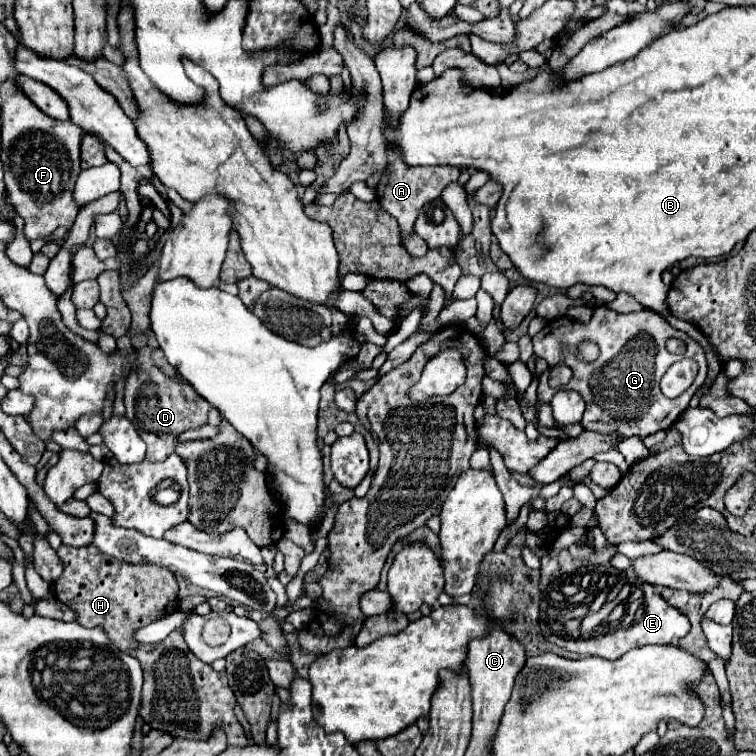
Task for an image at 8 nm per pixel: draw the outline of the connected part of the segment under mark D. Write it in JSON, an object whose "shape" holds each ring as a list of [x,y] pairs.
{"shape":[[[147,329],[147,347],[135,351],[133,371],[125,383],[125,407],[127,417],[133,421],[141,439],[147,445],[147,459],[163,461],[175,451],[177,437],[183,431],[199,429],[207,423],[209,403],[203,397],[199,397],[187,381],[167,377],[151,359],[151,353],[155,349],[159,349],[159,345],[155,341],[153,331]]]}

